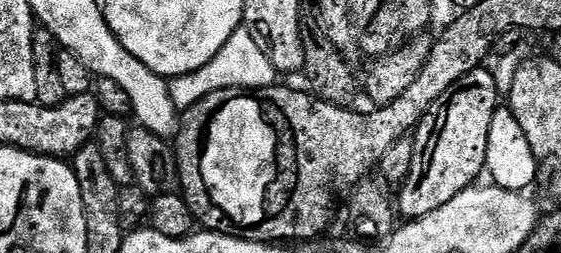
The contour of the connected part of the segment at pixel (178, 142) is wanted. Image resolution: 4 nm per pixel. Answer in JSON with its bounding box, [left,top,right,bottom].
[175,89,257,236]

